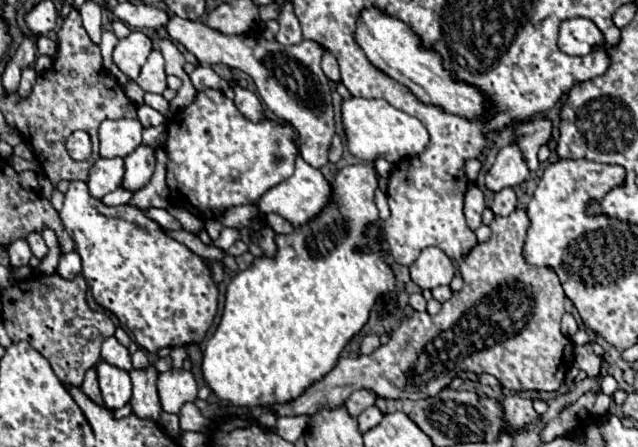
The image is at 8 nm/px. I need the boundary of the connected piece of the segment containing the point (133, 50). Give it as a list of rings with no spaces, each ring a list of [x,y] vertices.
[[[132,31],[128,37],[118,41],[112,59],[120,67],[120,71],[124,71],[130,79],[136,79],[150,51],[152,39],[142,31]]]

